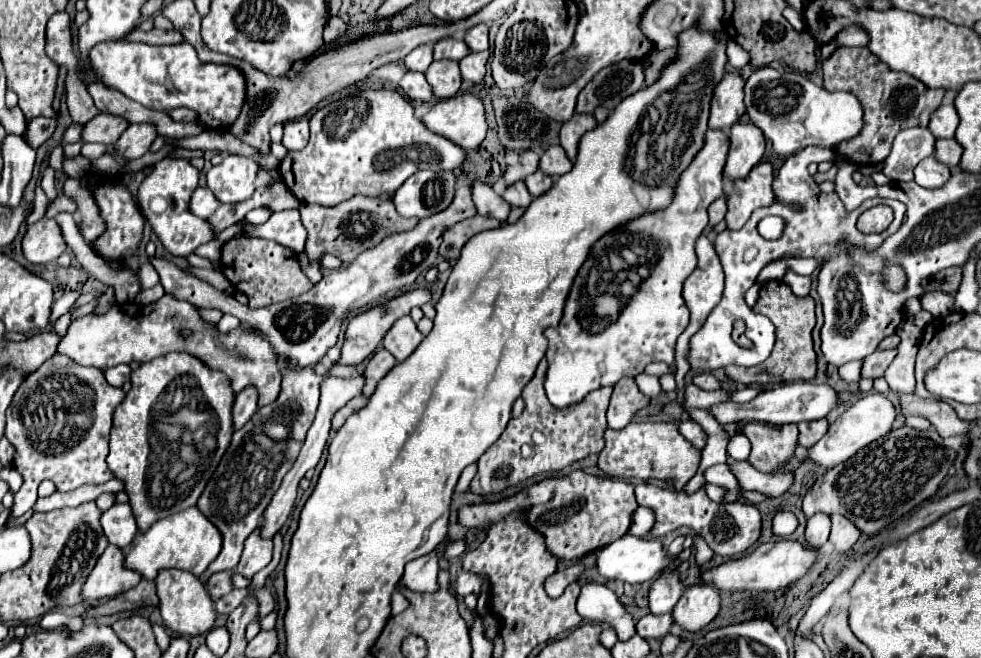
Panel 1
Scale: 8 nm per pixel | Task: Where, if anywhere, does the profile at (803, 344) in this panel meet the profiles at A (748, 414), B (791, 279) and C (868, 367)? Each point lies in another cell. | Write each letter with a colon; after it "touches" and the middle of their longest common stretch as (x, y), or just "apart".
A: touches (788, 382)
B: touches (793, 291)
C: apart

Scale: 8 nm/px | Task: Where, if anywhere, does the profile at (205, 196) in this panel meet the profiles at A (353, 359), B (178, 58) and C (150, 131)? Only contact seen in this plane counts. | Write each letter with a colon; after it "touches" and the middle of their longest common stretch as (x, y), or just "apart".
A: apart
B: apart
C: apart

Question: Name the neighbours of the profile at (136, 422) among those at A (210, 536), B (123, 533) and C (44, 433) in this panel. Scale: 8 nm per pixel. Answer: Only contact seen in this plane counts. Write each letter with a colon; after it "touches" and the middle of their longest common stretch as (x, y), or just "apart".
A: touches (167, 516)
B: touches (133, 516)
C: touches (109, 437)

